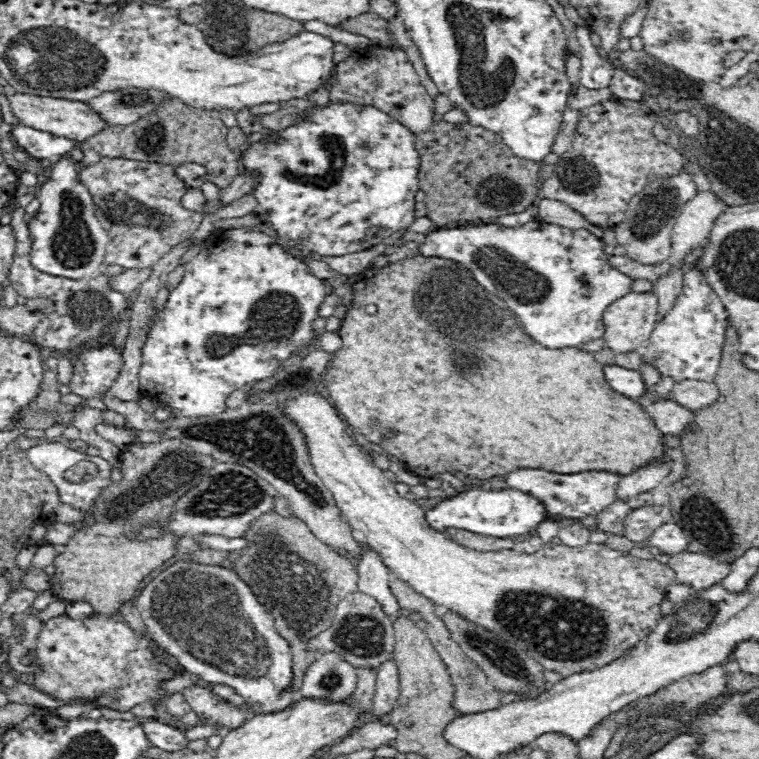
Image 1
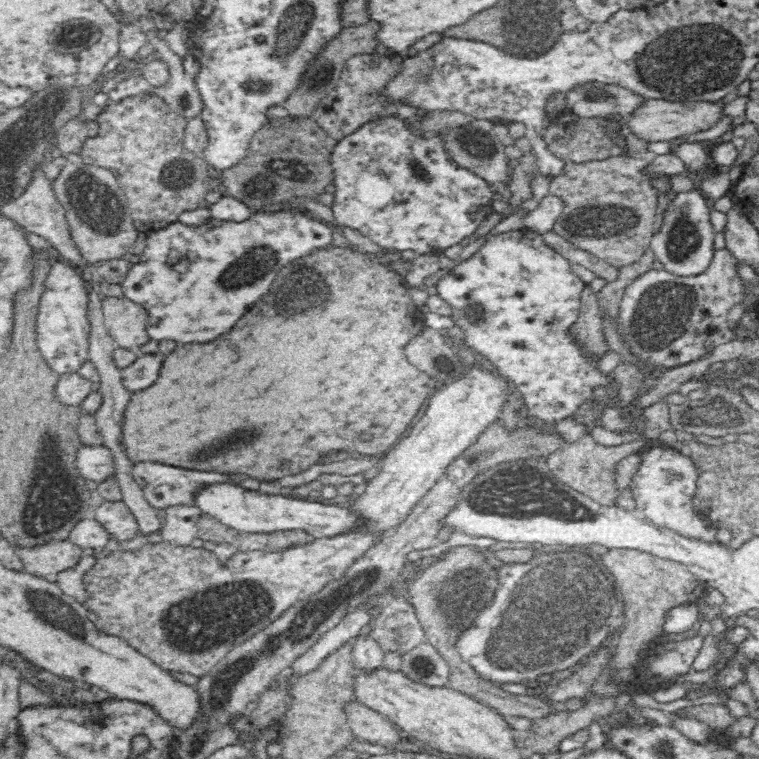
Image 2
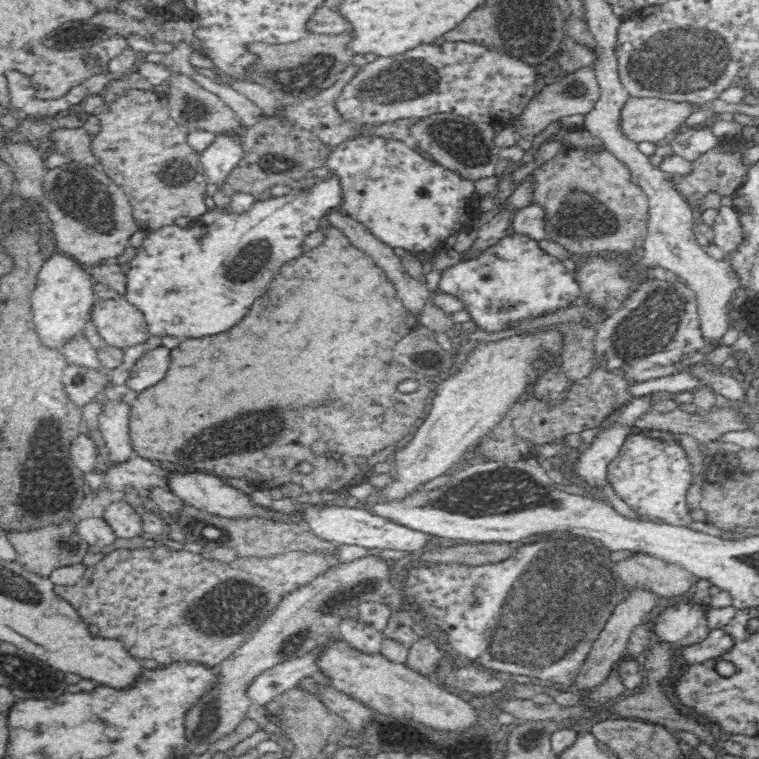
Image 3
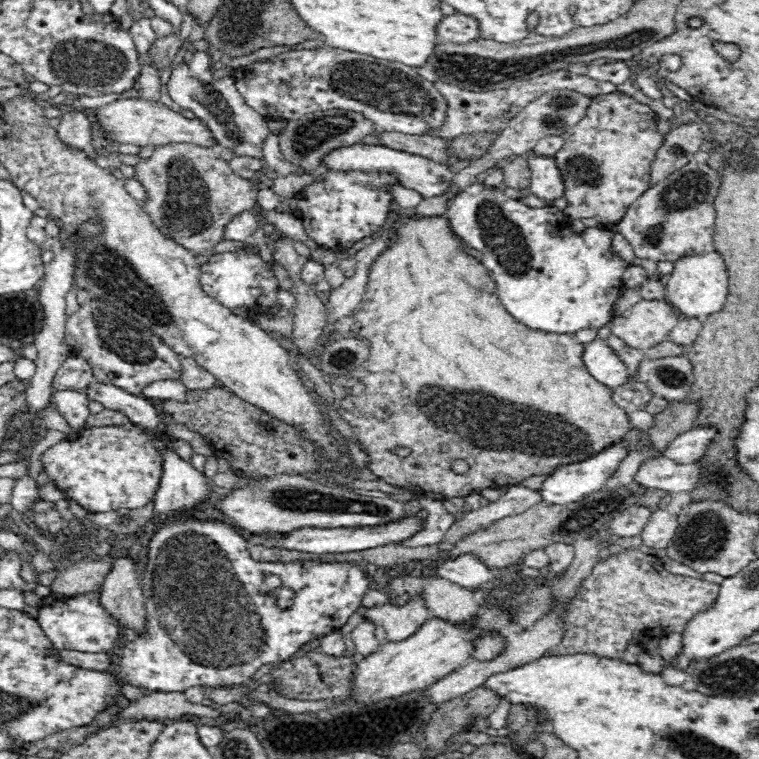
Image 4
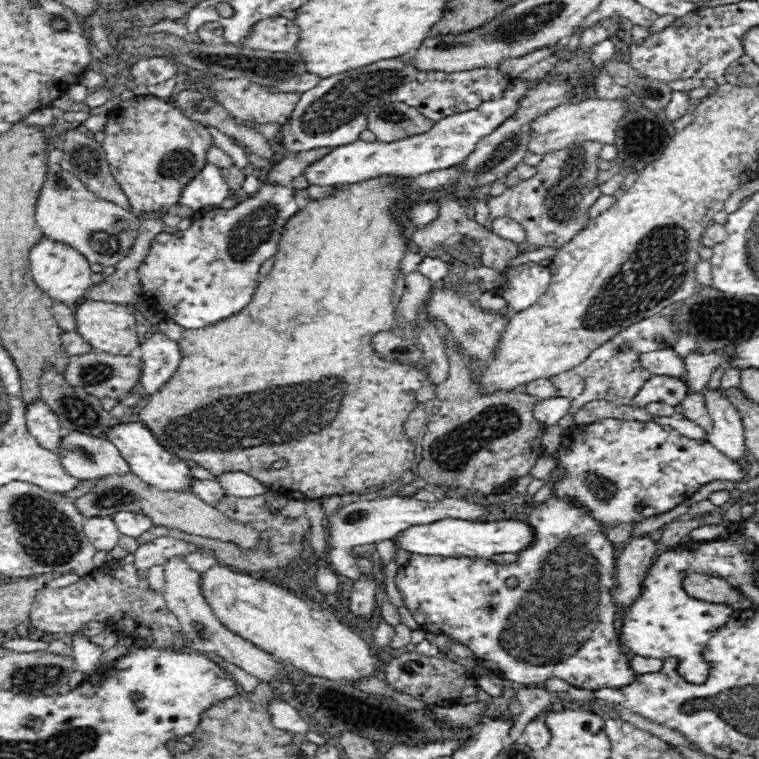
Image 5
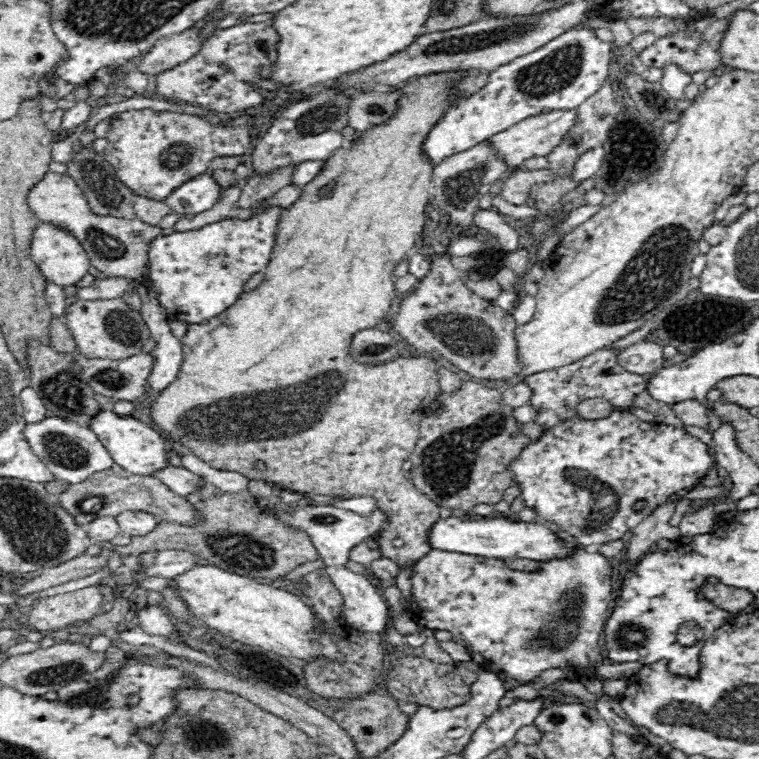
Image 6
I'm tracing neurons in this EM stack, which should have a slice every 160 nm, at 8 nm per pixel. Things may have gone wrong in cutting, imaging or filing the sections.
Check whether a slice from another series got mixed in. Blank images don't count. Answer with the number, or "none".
none

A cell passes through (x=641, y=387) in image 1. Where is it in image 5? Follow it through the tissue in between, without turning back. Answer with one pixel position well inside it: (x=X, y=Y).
(x=160, y=357)

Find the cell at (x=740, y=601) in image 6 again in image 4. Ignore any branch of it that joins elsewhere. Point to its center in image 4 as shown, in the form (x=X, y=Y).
(x=85, y=576)

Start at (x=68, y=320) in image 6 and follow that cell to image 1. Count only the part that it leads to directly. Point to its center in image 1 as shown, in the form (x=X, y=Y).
(x=627, y=322)

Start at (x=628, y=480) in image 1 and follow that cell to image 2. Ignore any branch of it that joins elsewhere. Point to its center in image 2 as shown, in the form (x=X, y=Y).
(x=97, y=464)

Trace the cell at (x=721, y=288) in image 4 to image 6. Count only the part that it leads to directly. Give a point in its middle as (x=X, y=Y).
(x=62, y=261)

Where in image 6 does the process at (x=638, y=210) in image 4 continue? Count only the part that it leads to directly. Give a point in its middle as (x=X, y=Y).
(x=118, y=247)

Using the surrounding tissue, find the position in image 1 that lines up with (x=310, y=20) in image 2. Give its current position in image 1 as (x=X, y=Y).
(x=448, y=20)

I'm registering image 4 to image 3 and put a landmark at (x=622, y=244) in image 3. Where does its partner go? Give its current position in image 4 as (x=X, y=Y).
(x=136, y=244)

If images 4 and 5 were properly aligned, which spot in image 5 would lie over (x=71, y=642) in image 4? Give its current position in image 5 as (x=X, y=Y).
(x=687, y=642)

